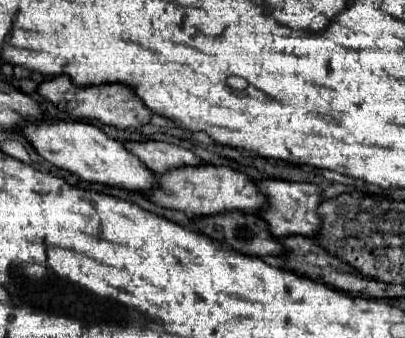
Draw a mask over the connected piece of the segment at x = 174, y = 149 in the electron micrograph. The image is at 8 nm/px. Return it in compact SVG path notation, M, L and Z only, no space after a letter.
M124 142L124 148L134 154L146 168L162 174L178 166L202 164L190 150L166 142Z

